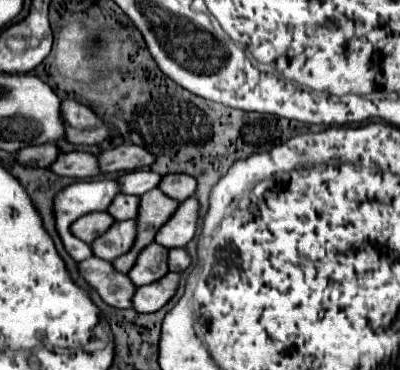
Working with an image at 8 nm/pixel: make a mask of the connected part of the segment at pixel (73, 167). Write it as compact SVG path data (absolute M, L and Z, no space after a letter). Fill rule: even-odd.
M88 152L60 154L58 160L50 166L50 170L60 176L72 176L72 178L94 178L102 174L98 166L98 156Z

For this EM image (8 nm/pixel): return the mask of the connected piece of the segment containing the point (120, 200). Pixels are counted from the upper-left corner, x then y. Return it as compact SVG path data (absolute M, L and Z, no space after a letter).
M120 194L120 196L116 196L116 200L108 208L108 212L112 212L112 216L116 216L116 220L130 220L130 218L136 218L138 204L140 204L138 196Z

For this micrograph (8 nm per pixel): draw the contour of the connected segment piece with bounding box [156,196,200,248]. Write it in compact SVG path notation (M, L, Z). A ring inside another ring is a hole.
M196 196L184 200L180 204L180 208L174 212L174 216L156 234L156 242L166 248L186 246L196 234L198 210L200 210L200 202L196 200Z

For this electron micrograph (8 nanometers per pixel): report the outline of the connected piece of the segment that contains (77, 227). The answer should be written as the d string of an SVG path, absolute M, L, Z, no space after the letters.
M92 212L78 218L72 224L72 232L82 238L84 242L92 244L100 234L104 234L114 224L114 218L108 212Z

